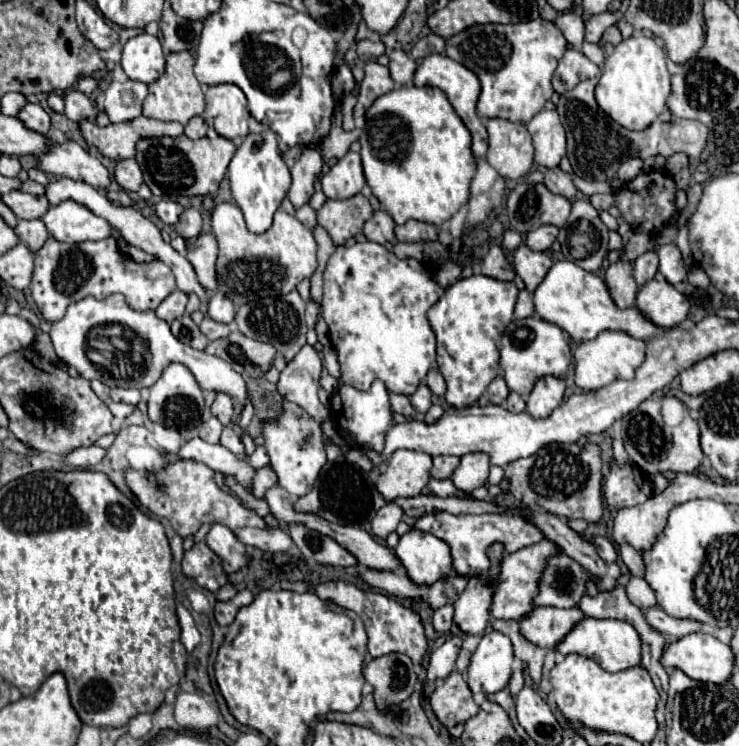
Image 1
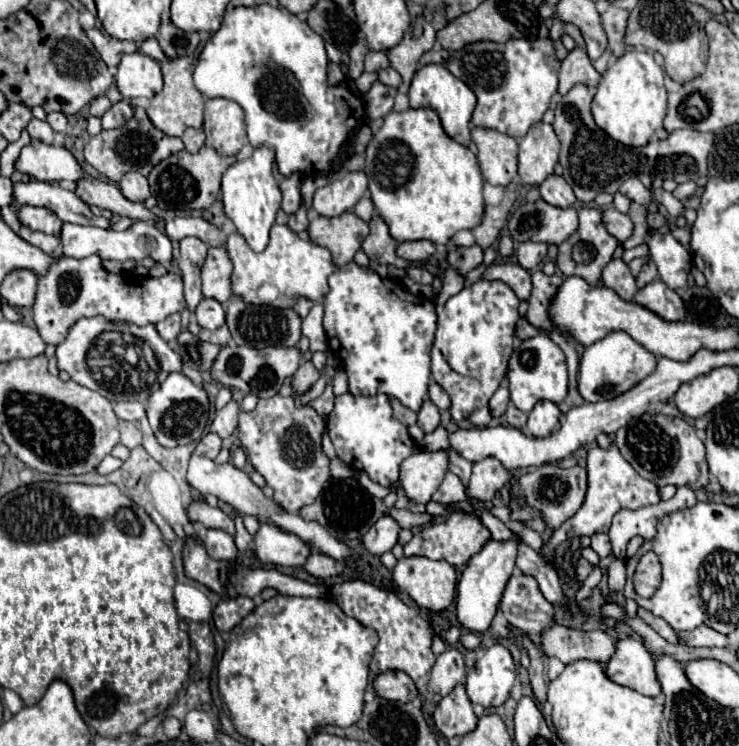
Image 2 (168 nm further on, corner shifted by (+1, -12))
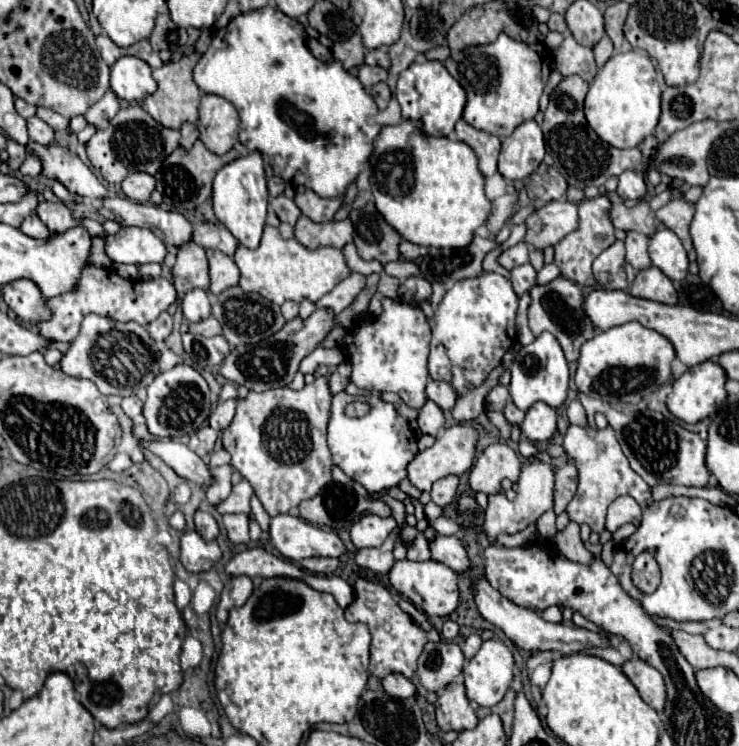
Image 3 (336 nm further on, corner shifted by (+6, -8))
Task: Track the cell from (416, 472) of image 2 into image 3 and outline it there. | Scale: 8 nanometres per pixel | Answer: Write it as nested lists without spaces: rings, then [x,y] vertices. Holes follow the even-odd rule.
[[[456,424],[456,426],[450,426],[446,430],[442,430],[434,442],[434,446],[418,452],[410,464],[406,466],[406,472],[408,472],[408,480],[420,490],[420,492],[430,492],[432,484],[448,474],[454,474],[454,476],[460,476],[464,474],[470,466],[472,466],[472,460],[474,460],[474,448],[476,448],[476,440],[478,440],[478,432],[472,428],[472,426],[464,426],[464,424]]]

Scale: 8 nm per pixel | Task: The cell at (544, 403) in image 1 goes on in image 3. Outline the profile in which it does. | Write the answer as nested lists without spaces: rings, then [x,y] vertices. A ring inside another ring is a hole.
[[[536,402],[526,412],[524,422],[520,424],[522,434],[532,442],[546,442],[556,432],[556,410],[544,402]]]

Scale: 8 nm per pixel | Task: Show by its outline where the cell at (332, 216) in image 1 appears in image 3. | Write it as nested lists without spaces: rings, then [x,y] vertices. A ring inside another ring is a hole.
[[[300,216],[294,226],[294,234],[296,234],[296,240],[306,248],[318,248],[318,246],[344,248],[346,244],[352,242],[354,228],[350,224],[350,218],[318,224],[306,216]]]

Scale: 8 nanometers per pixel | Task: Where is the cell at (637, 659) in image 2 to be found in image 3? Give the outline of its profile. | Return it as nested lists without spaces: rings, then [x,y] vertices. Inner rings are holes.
[[[632,656],[630,660],[626,660],[626,664],[620,666],[620,670],[636,686],[636,690],[640,692],[640,696],[646,704],[650,704],[654,710],[664,708],[666,688],[664,688],[662,674],[654,666],[650,666],[644,660]]]

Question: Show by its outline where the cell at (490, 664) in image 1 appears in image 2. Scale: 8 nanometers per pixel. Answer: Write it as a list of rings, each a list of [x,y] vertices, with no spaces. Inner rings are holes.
[[[503,644],[489,646],[467,674],[467,696],[473,704],[497,708],[507,698],[515,684],[517,668],[511,652]]]

